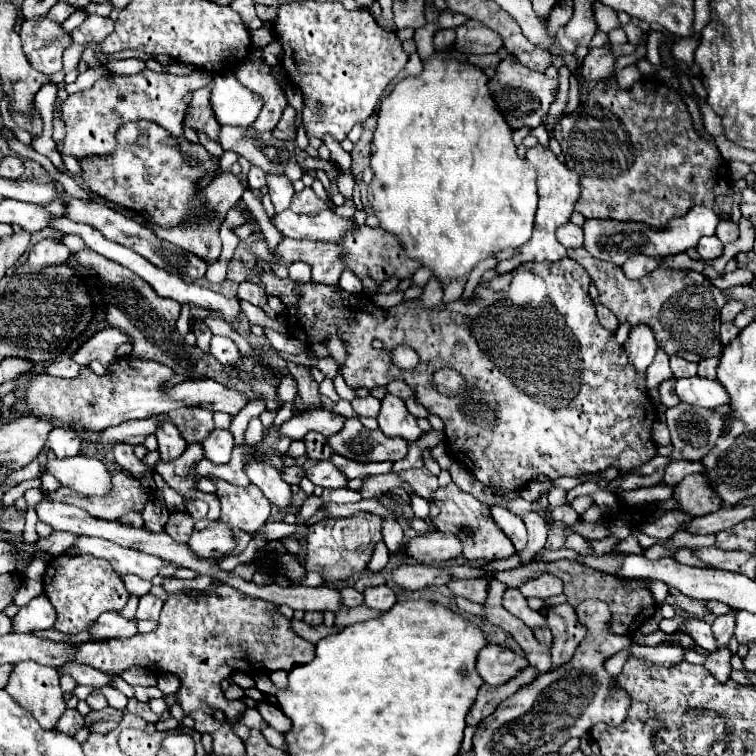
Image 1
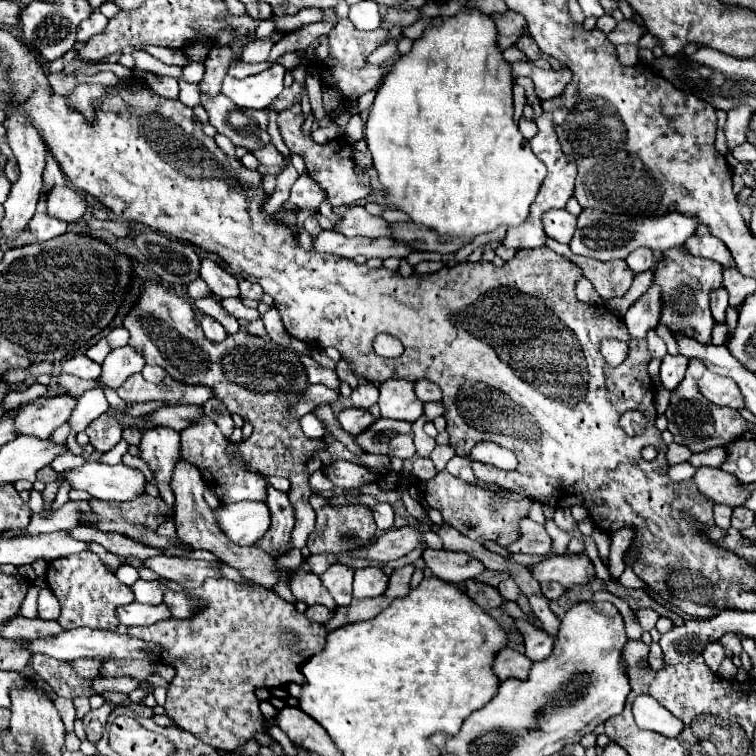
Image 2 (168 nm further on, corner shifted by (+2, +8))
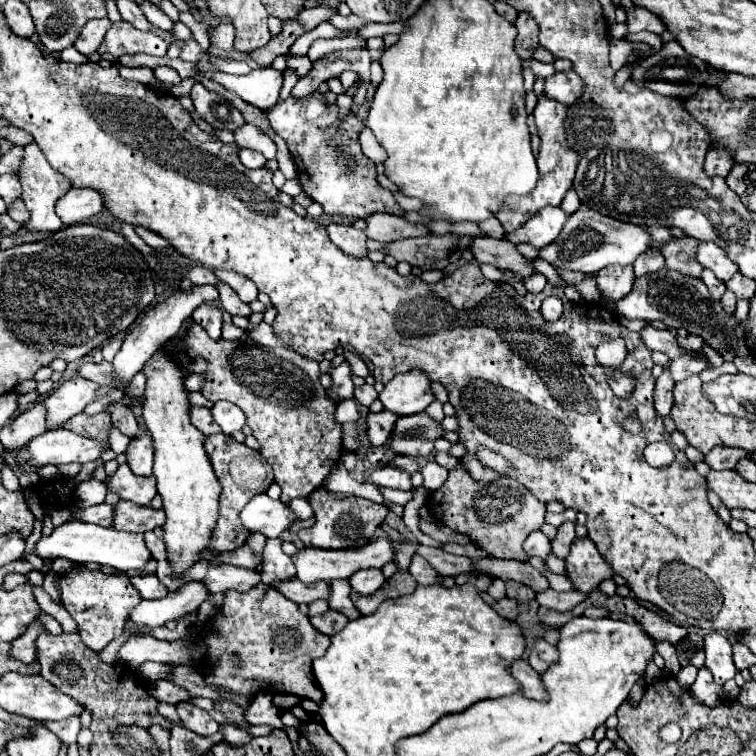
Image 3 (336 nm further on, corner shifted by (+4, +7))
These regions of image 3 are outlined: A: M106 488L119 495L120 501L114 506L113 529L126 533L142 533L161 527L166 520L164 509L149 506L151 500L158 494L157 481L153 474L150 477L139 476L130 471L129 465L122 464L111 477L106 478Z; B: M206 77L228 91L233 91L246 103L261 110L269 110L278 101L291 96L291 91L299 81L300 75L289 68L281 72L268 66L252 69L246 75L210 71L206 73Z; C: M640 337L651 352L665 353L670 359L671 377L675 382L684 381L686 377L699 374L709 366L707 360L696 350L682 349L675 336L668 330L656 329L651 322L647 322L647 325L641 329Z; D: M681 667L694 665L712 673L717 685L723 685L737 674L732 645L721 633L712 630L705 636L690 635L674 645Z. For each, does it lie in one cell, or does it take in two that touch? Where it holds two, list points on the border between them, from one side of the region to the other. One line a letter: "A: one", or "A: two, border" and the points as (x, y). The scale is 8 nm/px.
A: two, border (121, 500), (132, 500), (136, 504), (148, 506)
B: two, border (282, 72), (282, 86), (278, 93), (280, 99)
C: two, border (700, 356), (684, 354), (670, 360)
D: two, border (703, 637), (704, 660), (702, 667)

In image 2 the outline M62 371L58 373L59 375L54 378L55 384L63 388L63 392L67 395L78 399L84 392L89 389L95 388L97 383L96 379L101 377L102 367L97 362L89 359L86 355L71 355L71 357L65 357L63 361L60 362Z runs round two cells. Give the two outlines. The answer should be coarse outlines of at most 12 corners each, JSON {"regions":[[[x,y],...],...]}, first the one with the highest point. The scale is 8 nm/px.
{"regions":[[[71,355],[60,362],[62,372],[96,380],[102,367],[86,355]],[[58,373],[55,384],[67,395],[78,399],[95,388],[96,380]]]}

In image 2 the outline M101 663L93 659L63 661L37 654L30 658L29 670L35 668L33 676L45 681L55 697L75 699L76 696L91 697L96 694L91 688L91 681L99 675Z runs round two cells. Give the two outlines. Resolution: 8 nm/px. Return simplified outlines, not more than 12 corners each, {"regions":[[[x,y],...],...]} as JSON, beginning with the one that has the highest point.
{"regions":[[[37,654],[29,670],[55,697],[96,694],[70,661]],[[93,659],[70,661],[80,678],[92,681],[99,675],[102,661]]]}

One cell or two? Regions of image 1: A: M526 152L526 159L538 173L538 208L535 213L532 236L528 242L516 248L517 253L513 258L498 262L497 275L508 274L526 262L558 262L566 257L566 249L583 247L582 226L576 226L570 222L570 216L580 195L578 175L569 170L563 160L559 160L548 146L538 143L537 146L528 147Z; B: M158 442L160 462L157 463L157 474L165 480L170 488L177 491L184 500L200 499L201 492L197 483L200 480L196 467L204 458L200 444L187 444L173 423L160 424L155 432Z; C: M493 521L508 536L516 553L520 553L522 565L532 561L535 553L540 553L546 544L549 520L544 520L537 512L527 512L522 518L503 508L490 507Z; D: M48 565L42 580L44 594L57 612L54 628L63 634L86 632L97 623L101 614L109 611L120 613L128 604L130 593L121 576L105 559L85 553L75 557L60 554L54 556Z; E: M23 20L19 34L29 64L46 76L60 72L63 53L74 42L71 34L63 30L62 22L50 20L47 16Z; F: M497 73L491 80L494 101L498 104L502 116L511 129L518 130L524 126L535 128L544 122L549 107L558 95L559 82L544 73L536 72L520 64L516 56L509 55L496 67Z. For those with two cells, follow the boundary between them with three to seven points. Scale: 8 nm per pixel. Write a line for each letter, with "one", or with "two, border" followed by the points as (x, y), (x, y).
A: two, border (569, 222), (563, 223), (555, 230), (556, 239), (566, 248)
B: two, border (187, 444), (182, 453), (174, 459), (167, 462), (161, 461)
C: two, border (522, 518), (527, 533), (527, 541), (520, 553)
D: one
E: one
F: one

